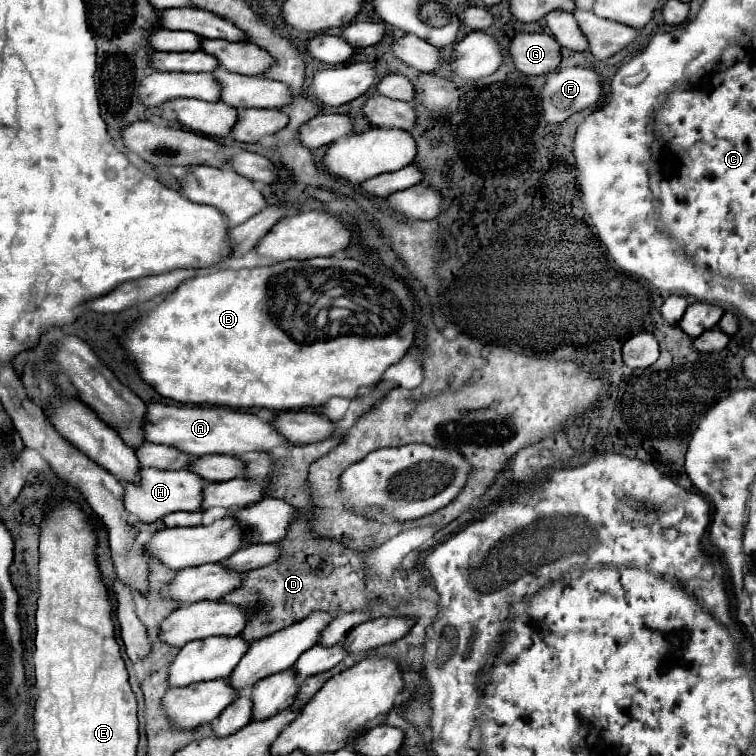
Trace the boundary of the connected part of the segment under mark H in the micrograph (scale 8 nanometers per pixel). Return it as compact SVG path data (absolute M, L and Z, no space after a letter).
M142 469L140 485L126 483L126 511L132 513L136 519L152 523L156 519L166 517L174 511L204 511L202 509L202 491L206 481L198 477L198 473L190 469L180 471L164 471L164 469Z

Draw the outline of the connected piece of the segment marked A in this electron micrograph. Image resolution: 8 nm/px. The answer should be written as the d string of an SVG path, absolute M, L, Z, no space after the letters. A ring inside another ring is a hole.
M154 403L148 405L150 419L146 419L146 441L172 445L176 449L182 449L194 457L210 455L210 453L226 453L226 455L240 455L248 451L274 451L278 447L286 447L288 441L282 441L278 433L274 433L274 427L268 421L262 421L254 413L242 413L222 407L172 407Z

